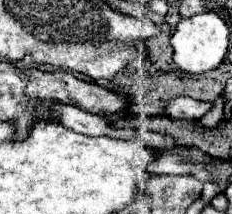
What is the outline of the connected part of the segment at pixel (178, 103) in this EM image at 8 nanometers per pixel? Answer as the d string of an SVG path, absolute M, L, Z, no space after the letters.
M174 97L166 103L166 115L170 119L202 119L210 111L212 103L196 101L192 97Z

